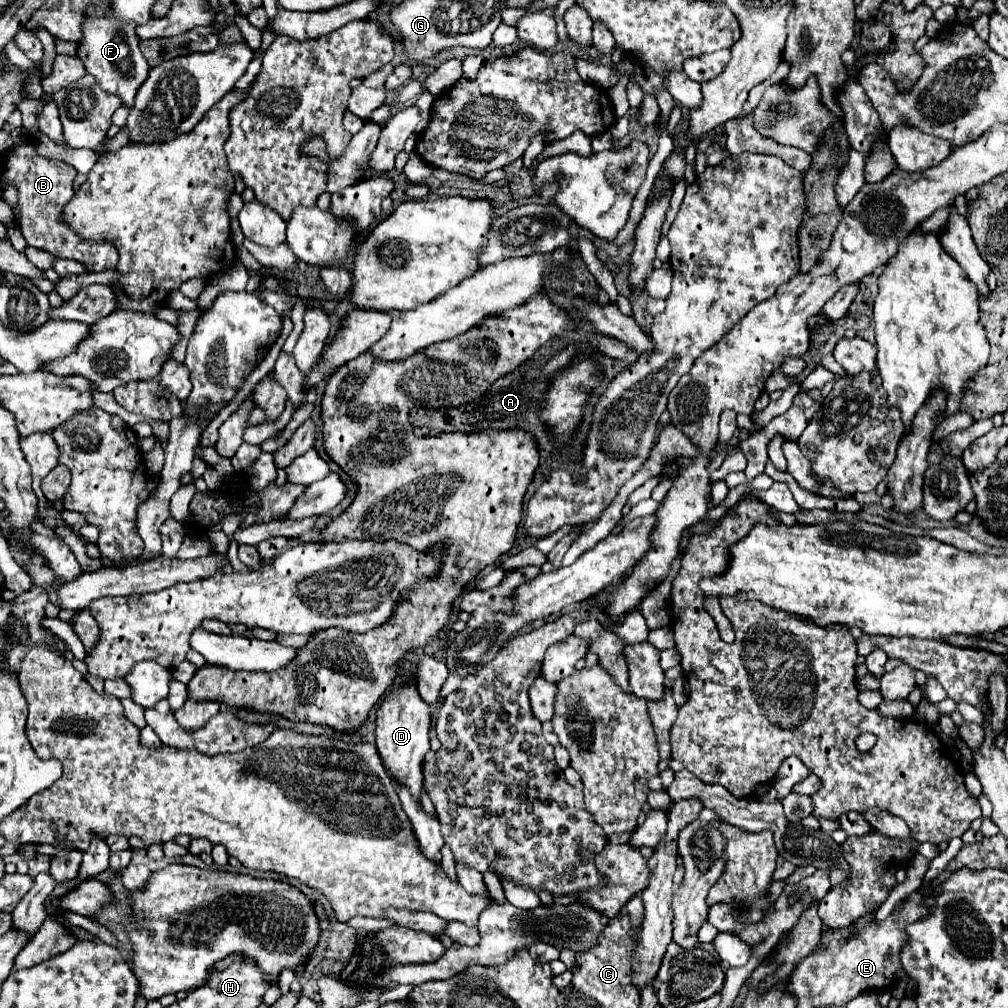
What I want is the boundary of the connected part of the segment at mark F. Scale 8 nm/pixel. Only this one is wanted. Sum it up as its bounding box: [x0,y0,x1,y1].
[78,3,150,109]

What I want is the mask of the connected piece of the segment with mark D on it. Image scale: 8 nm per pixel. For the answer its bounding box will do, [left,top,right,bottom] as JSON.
[376,683,430,799]

